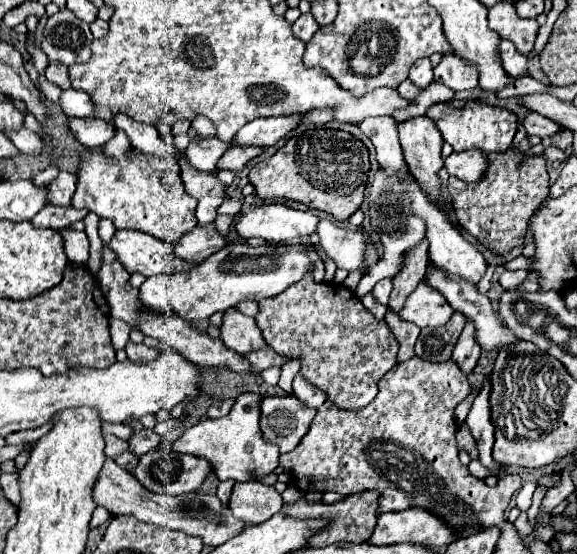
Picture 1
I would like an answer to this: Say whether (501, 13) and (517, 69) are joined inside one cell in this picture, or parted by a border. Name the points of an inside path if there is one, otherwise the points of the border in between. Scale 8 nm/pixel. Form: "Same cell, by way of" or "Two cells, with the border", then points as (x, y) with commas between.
Two cells, with the border (502, 39), (508, 39), (509, 41), (511, 41), (511, 43), (513, 43), (513, 45), (515, 45), (519, 53), (528, 56)

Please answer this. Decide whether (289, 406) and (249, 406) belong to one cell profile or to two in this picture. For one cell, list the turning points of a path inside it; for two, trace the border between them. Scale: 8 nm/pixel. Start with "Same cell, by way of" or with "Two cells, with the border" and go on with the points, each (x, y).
Two cells, with the border (262, 398), (260, 404), (260, 428), (263, 437), (265, 438), (265, 441), (277, 445), (282, 454)

